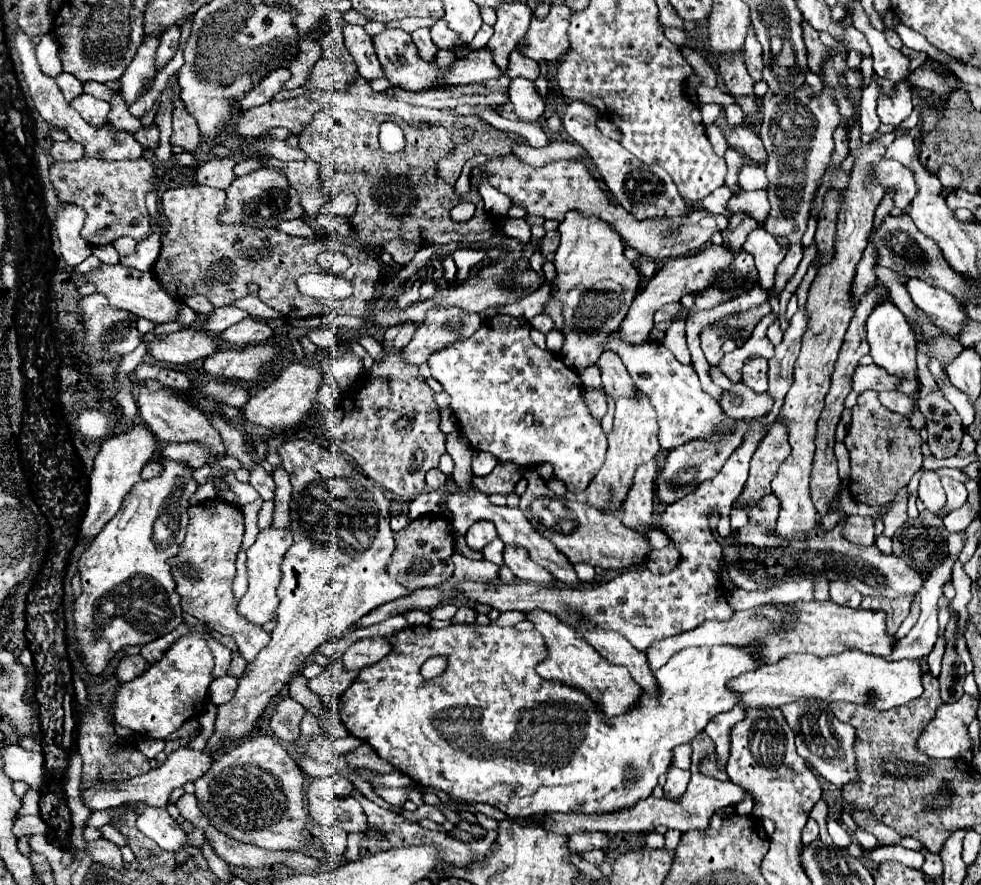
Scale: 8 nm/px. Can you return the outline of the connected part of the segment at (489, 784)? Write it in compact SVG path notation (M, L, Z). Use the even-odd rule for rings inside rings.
M490 623L486 627L482 625L448 625L444 629L432 629L426 625L416 625L416 627L406 627L404 631L388 637L392 643L392 653L386 655L384 659L380 659L378 663L364 667L358 675L358 679L350 685L350 689L342 695L340 699L340 719L342 723L348 727L348 731L362 739L364 743L372 745L376 749L376 753L392 763L400 773L408 775L414 779L416 785L430 785L436 787L444 793L448 793L452 799L462 801L462 803L488 803L498 807L500 811L504 811L508 817L532 817L532 815L544 815L544 813L556 813L556 809L560 809L562 813L616 813L622 809L630 809L634 807L640 799L650 797L652 789L658 783L658 777L662 773L666 773L666 769L672 763L672 749L676 745L682 743L690 743L700 731L704 731L706 723L722 713L722 711L730 711L738 701L736 697L732 697L732 693L728 693L728 689L724 689L724 685L732 679L738 677L740 673L746 673L748 669L754 669L756 665L762 665L754 653L746 651L746 649L734 649L730 645L722 645L722 647L686 647L682 651L678 651L676 655L672 655L672 659L662 665L658 671L654 671L654 679L658 689L654 693L650 691L642 691L640 699L636 701L636 705L632 705L626 713L618 715L618 717L606 717L596 703L592 703L592 699L580 689L572 687L572 685L564 685L558 681L548 681L542 679L536 673L536 665L544 659L544 647L542 647L542 637L538 631L518 631L516 627L498 627L496 623ZM434 655L446 655L448 657L448 669L444 675L426 681L420 675L420 667L428 657Z

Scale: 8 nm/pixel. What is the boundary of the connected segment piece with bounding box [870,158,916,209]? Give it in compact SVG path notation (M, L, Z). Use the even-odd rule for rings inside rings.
M880 159L878 163L870 165L870 173L876 175L876 183L884 187L884 191L892 191L894 207L904 209L912 203L916 195L916 181L912 173L900 162L892 159Z

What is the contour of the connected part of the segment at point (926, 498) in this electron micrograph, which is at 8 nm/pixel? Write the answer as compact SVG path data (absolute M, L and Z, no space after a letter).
M924 471L922 473L918 497L924 503L924 507L932 513L938 513L944 507L946 495L944 495L944 489L942 489L942 483L940 483L940 477L936 475L936 471Z

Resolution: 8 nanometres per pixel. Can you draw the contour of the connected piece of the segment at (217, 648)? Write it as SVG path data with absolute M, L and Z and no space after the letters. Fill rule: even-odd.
M206 633L206 641L208 641L208 647L216 659L216 665L212 669L212 677L224 677L228 667L230 667L230 649L226 649L224 645L220 645L218 641L214 641L210 637L210 633Z

